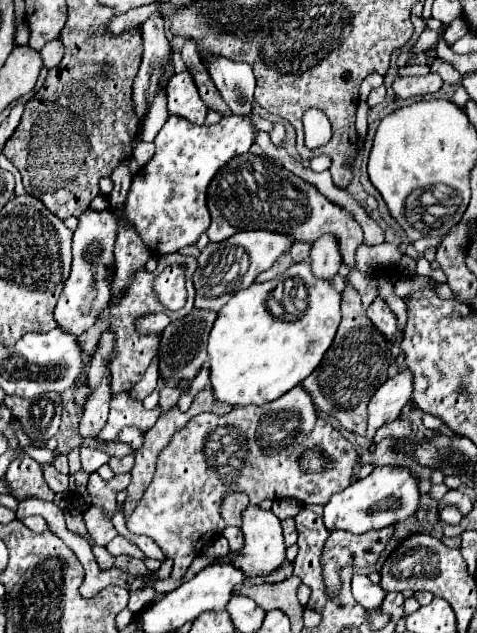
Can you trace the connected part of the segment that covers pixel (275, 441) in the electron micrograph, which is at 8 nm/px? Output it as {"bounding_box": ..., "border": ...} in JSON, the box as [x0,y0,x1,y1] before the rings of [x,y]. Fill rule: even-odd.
{"bounding_box":[127,385,357,593],"border":[[[297,385],[291,389],[291,393],[285,393],[279,397],[279,401],[271,401],[271,405],[245,405],[243,409],[233,409],[225,415],[215,415],[215,413],[203,413],[199,417],[193,417],[179,433],[173,435],[171,443],[161,451],[157,459],[157,471],[155,477],[141,497],[137,509],[127,521],[127,529],[137,535],[147,535],[151,537],[163,551],[165,557],[171,557],[175,561],[173,573],[165,581],[157,581],[153,587],[159,593],[169,593],[179,587],[181,575],[187,571],[191,561],[205,549],[205,545],[219,535],[225,529],[225,521],[219,515],[219,501],[223,493],[227,491],[243,491],[249,493],[251,503],[261,503],[263,499],[297,499],[303,505],[324,506],[331,495],[343,491],[351,481],[353,473],[353,463],[357,459],[355,447],[329,423],[325,423],[321,417],[315,415],[311,395]],[[239,439],[247,441],[247,457],[243,459],[243,467],[239,469]],[[321,445],[321,449],[335,461],[333,469],[325,473],[315,473],[315,475],[305,475],[297,467],[297,457],[313,447]]]}

